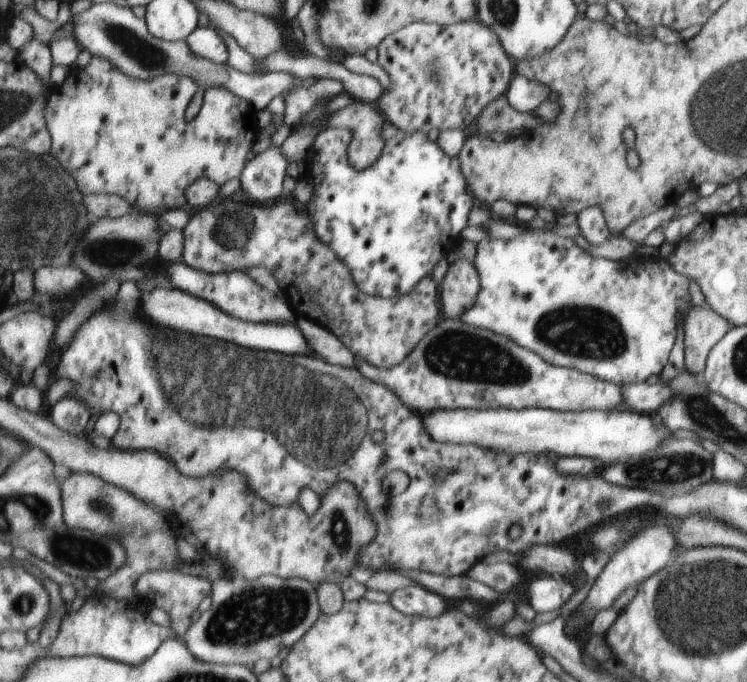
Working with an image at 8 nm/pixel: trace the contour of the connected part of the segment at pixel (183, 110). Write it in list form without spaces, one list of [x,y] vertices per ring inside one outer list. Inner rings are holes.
[[[93,57],[91,63],[84,68],[73,65],[69,74],[61,87],[54,87],[48,108],[47,119],[48,128],[52,131],[52,150],[50,154],[56,156],[60,160],[60,164],[64,165],[64,168],[68,172],[72,172],[72,176],[75,176],[76,182],[79,184],[79,188],[83,189],[83,193],[86,194],[102,194],[108,193],[111,195],[118,195],[122,198],[126,198],[133,207],[147,208],[154,210],[164,210],[168,207],[178,208],[184,206],[184,204],[190,203],[188,200],[188,188],[195,182],[198,182],[201,178],[210,178],[218,184],[228,184],[230,180],[234,178],[240,178],[243,175],[244,169],[247,167],[248,156],[254,148],[254,144],[258,140],[258,134],[256,134],[256,116],[252,114],[252,103],[238,94],[234,94],[232,90],[228,88],[210,88],[204,95],[204,102],[201,111],[194,117],[193,120],[188,120],[188,108],[192,104],[192,100],[196,98],[196,92],[200,90],[198,82],[190,76],[180,76],[179,74],[164,74],[160,78],[154,78],[154,80],[140,80],[140,78],[132,78],[128,74],[124,74],[112,60],[108,58],[96,58]]]

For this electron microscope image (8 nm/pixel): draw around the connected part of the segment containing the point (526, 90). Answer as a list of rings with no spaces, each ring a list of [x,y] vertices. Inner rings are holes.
[[[514,73],[505,95],[514,110],[532,112],[546,100],[546,88],[548,86],[544,86],[540,81],[533,81]]]

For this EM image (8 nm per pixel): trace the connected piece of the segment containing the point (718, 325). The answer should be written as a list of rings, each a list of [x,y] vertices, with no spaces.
[[[706,303],[692,305],[684,334],[685,371],[697,376],[706,370],[711,351],[731,328],[729,320]]]

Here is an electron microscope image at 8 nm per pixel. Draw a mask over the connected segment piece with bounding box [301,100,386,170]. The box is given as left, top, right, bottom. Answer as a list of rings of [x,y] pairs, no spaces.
[[[354,100],[353,103],[347,105],[344,109],[326,113],[327,102],[322,102],[318,106],[314,106],[312,110],[308,110],[308,114],[304,116],[304,122],[302,122],[302,128],[311,127],[314,128],[316,134],[328,130],[328,128],[341,128],[348,129],[351,132],[351,144],[350,144],[350,161],[353,166],[360,170],[366,170],[370,168],[371,163],[376,162],[379,156],[382,156],[382,150],[384,150],[384,138],[382,138],[382,126],[386,122],[384,116],[379,110],[368,102],[360,102]]]

